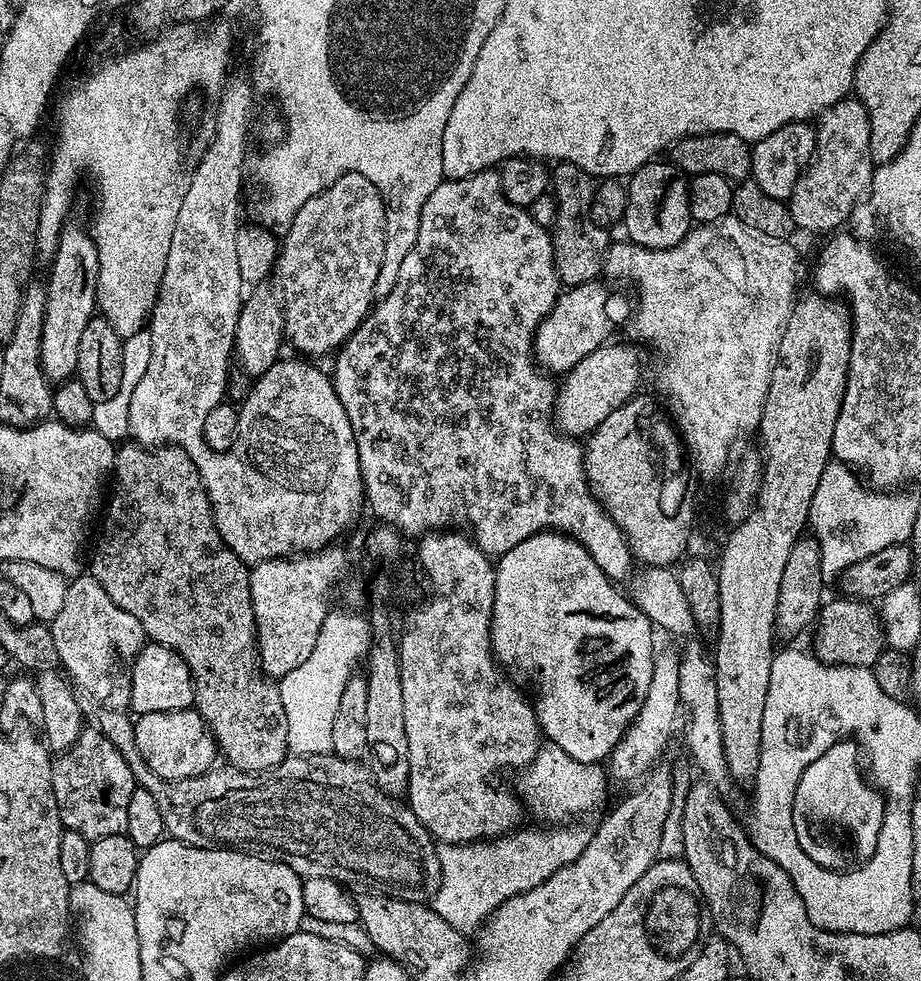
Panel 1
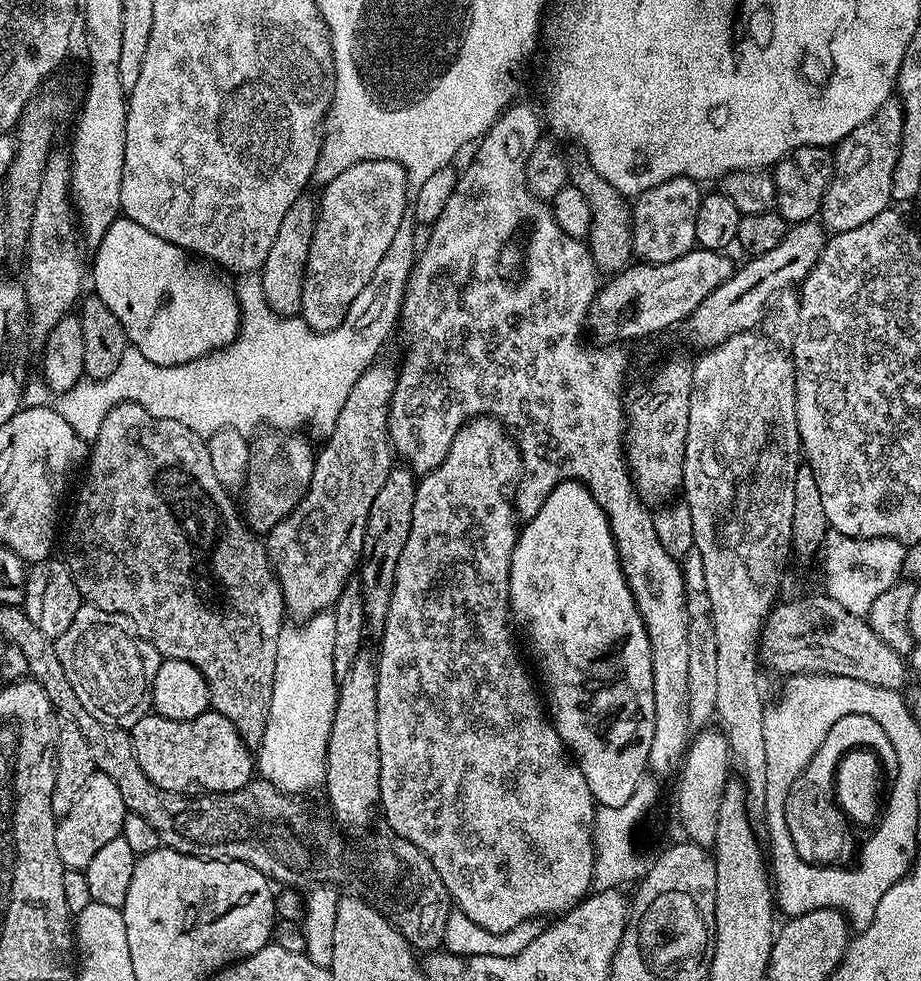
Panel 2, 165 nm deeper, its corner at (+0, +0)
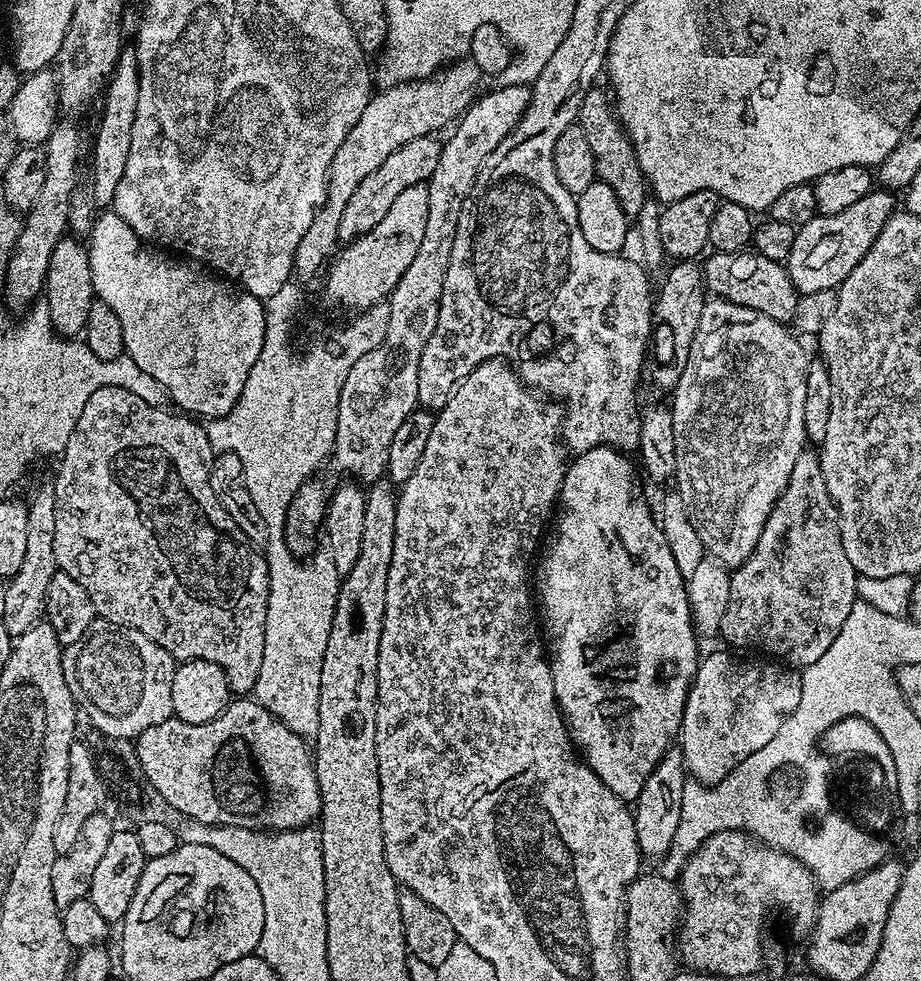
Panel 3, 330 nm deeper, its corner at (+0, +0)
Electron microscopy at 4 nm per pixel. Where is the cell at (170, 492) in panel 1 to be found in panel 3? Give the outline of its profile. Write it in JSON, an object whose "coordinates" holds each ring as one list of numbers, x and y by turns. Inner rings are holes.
{"coordinates":[[102,386,98,390,94,390,94,394,90,394,90,398,86,402,86,406,82,410,82,414,78,418,78,422,74,426,72,436,66,442,64,451,59,457,60,469,56,472,54,483,56,486,56,509,55,515,55,531,54,531,54,558,57,559,57,569,67,574,70,578,77,580,86,590,86,594,90,594,90,602,94,606,97,617,101,620,108,620,112,624,120,624,123,628,133,628,142,634,146,634,146,638,150,638,150,642,154,642,158,646,162,646,162,650,166,650,178,662,186,660,205,660,206,662,214,662,222,670,222,674,226,674,226,682,228,683,229,693,235,694,237,697,244,698,249,694,255,693,256,683,258,682,258,670,262,670,262,650,266,646,266,606,268,605,268,562,263,555,260,556,259,551,254,550,253,545,249,544,246,534,242,534,242,530,238,530,238,522,234,522,234,518,230,518,230,514,222,506,222,502,218,502,218,498,214,494,214,490,208,481,208,470,212,462,213,451,208,441,207,427,199,419,193,418,188,414,181,414,179,411,171,410,167,412,167,407,157,406,150,402,142,402,142,398,138,398,138,394,130,394,130,390,122,390,118,386]]}

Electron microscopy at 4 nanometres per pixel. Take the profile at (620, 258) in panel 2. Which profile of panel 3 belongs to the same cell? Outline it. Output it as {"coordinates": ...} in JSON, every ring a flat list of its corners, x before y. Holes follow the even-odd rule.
{"coordinates":[[599,90,588,92,576,119,582,134,586,136,587,145,590,146,590,154,594,156,596,179,606,182,606,186,614,190,620,203,620,211,625,217,636,218,646,201,646,181,640,163,636,160,636,152,624,133,624,127,620,125,620,119,616,117,613,101,609,97,607,100]]}

